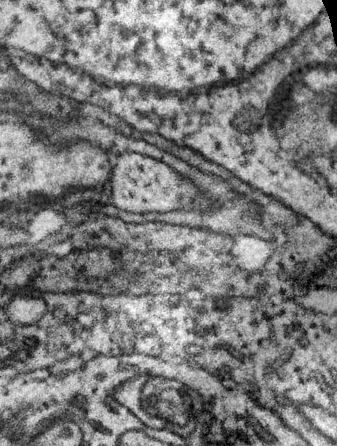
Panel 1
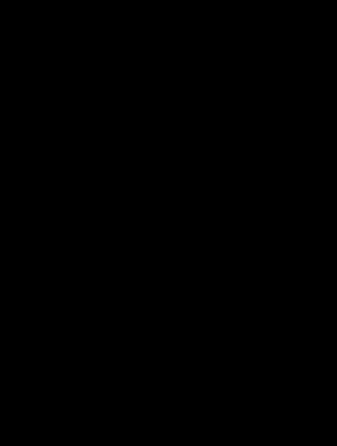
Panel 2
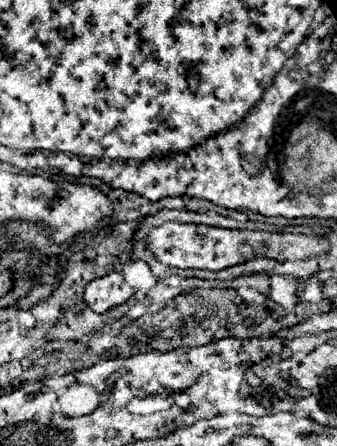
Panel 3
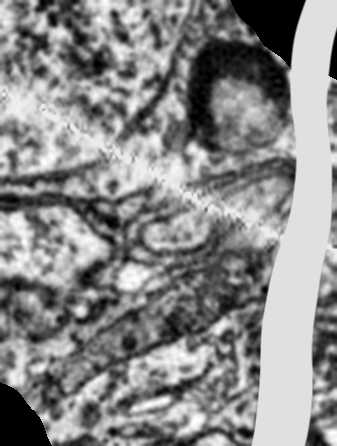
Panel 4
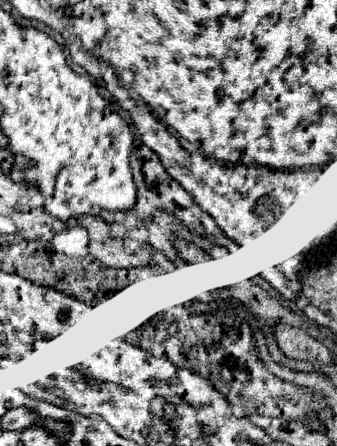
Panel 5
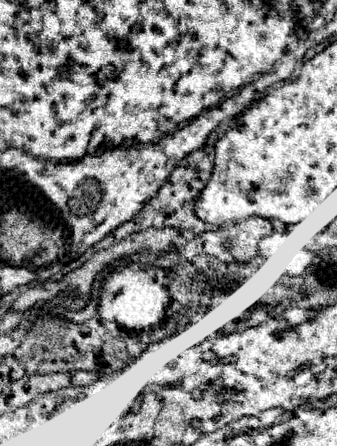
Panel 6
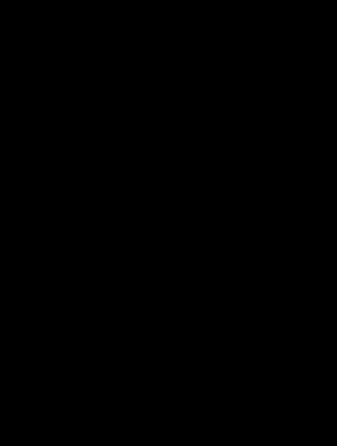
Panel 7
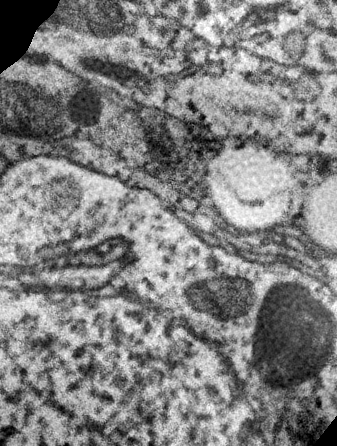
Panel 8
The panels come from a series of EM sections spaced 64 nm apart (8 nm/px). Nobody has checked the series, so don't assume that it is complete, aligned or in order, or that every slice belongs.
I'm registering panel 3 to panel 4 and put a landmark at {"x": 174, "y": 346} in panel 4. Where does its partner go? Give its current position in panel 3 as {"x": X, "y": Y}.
{"x": 168, "y": 354}

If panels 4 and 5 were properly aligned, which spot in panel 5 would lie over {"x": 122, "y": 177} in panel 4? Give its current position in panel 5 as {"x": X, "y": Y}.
{"x": 193, "y": 168}

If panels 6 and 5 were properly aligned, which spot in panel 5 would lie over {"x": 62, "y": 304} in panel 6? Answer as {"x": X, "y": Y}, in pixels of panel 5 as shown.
{"x": 299, "y": 353}

